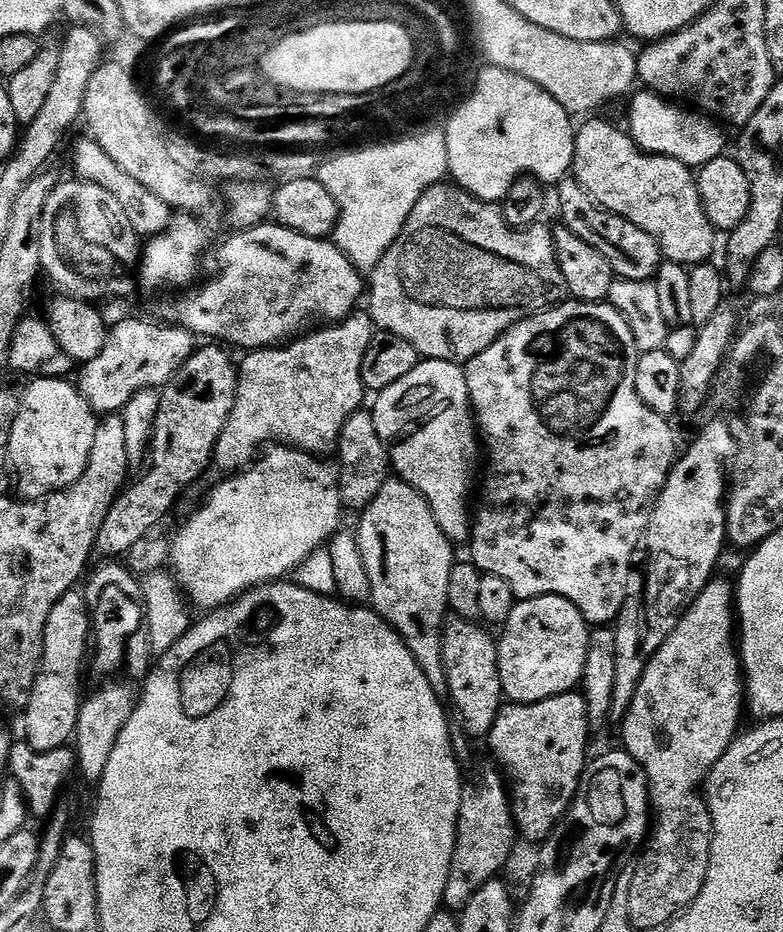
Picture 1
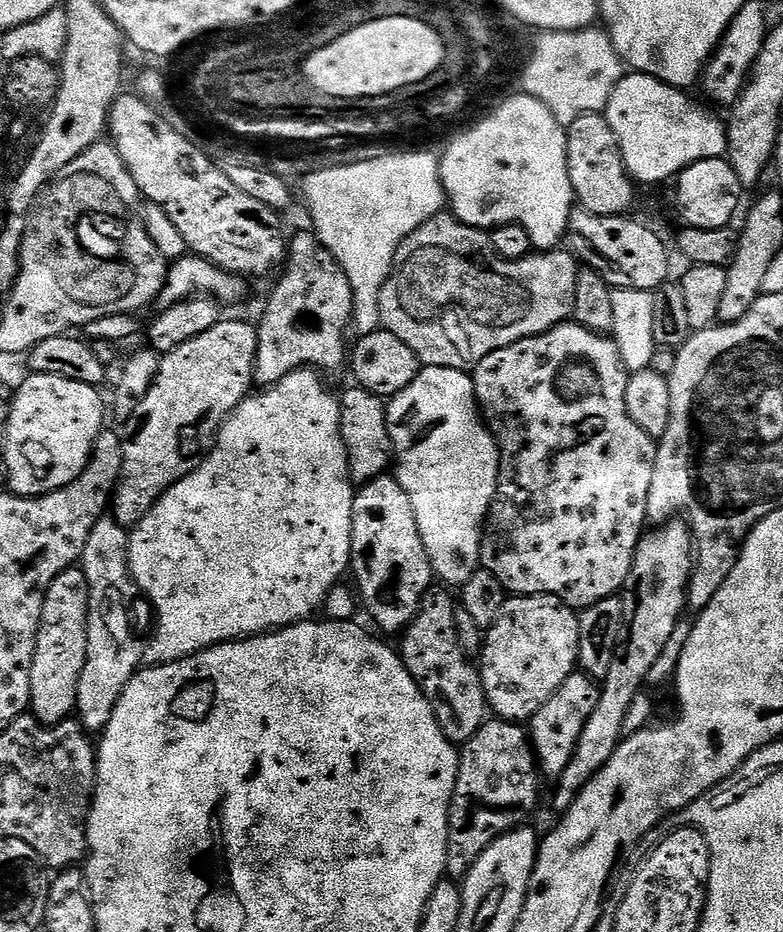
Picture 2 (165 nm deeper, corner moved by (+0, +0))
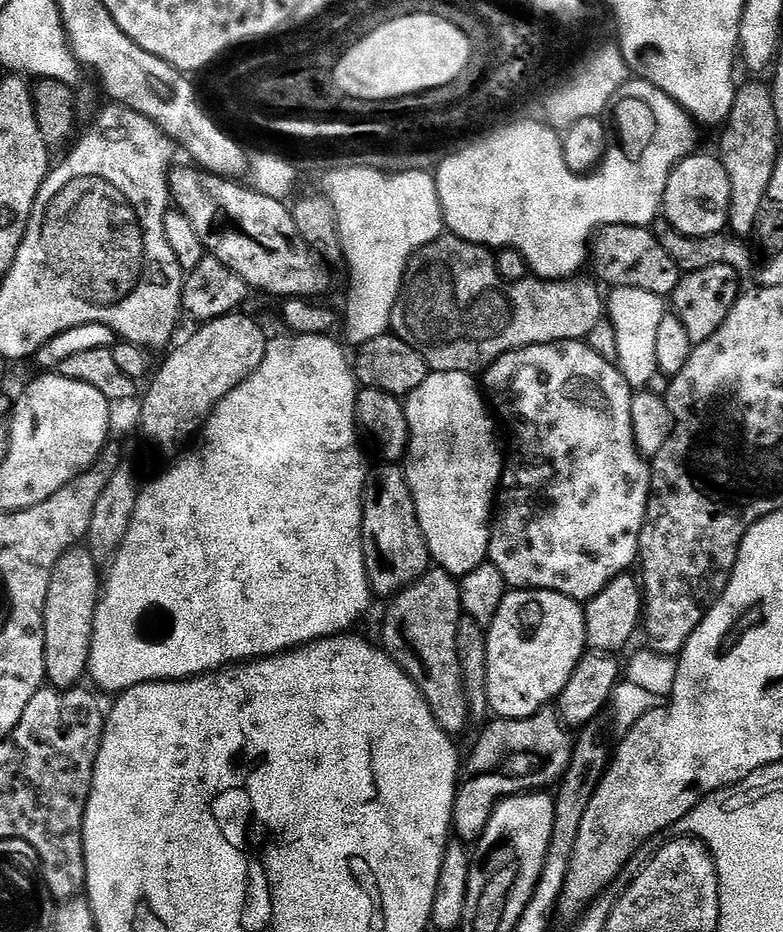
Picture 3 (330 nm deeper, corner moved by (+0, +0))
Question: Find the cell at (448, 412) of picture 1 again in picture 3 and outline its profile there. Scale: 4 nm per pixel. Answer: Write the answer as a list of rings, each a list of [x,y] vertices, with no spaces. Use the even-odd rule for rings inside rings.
[[[429,371],[426,382],[422,382],[418,390],[406,397],[404,406],[408,419],[406,471],[416,517],[428,543],[429,557],[457,578],[470,574],[470,570],[488,560],[494,505],[506,463],[505,457],[500,457],[500,448],[496,445],[496,428],[492,425],[493,417],[490,415],[485,393],[477,384],[477,377],[471,372]]]

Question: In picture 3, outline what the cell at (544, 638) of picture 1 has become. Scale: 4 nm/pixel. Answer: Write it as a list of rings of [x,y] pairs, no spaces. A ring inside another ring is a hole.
[[[512,590],[502,598],[502,606],[498,606],[498,614],[494,614],[494,622],[487,625],[488,634],[488,706],[501,720],[521,720],[530,718],[539,708],[549,707],[559,697],[561,690],[570,682],[570,674],[578,666],[578,662],[584,657],[588,648],[588,635],[586,634],[586,622],[584,621],[584,609],[577,601],[550,590]]]

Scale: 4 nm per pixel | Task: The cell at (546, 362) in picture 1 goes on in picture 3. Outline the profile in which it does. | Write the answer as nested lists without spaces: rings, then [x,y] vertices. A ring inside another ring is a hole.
[[[563,340],[561,344],[539,344],[508,352],[484,369],[482,388],[495,415],[504,419],[512,444],[516,449],[507,457],[504,474],[500,477],[498,499],[494,505],[492,537],[488,543],[488,560],[502,570],[502,578],[512,590],[550,590],[577,602],[593,600],[615,576],[625,575],[637,563],[640,554],[640,535],[648,513],[648,497],[652,494],[652,469],[649,461],[640,455],[632,429],[632,398],[634,390],[613,361],[598,358],[583,340]]]

